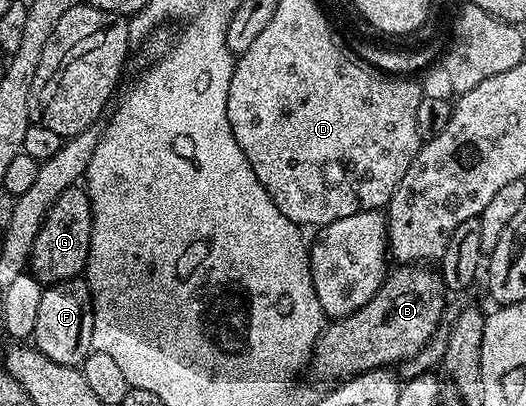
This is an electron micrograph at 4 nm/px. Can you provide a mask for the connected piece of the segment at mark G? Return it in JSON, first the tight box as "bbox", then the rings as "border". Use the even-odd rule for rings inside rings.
{"bbox":[29,188,92,287],"border":[[[85,188],[66,189],[56,199],[40,227],[40,235],[34,240],[34,250],[30,253],[29,268],[43,286],[49,287],[59,281],[73,281],[85,270],[90,240],[92,239],[92,219],[90,194]]]}

